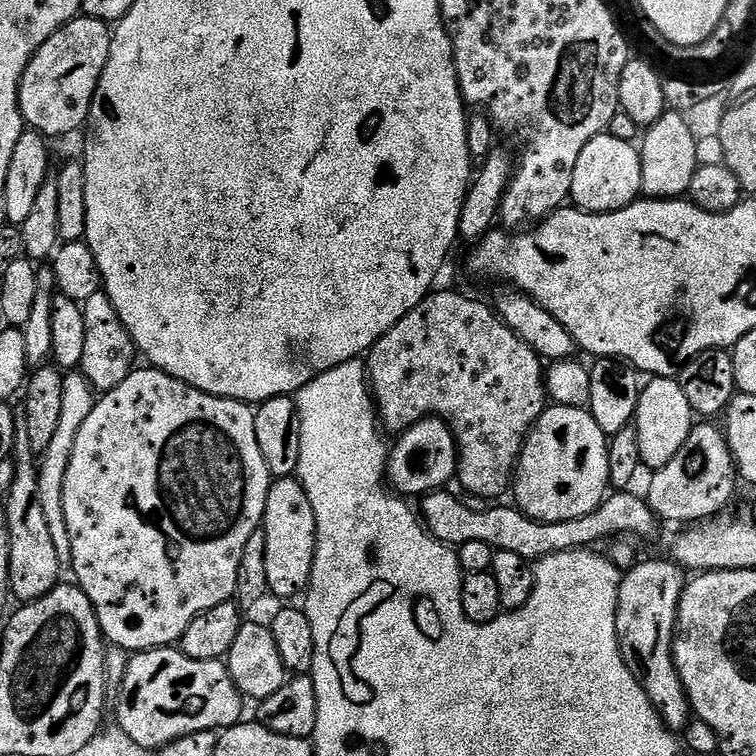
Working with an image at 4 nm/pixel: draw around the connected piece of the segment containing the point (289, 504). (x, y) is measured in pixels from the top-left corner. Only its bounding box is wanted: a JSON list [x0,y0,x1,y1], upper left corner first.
[262,475,316,602]

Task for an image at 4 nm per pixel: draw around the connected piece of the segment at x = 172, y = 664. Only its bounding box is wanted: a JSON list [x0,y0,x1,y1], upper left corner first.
[115,646,246,750]

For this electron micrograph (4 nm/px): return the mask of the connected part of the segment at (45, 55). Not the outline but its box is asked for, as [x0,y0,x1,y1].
[18,14,113,138]

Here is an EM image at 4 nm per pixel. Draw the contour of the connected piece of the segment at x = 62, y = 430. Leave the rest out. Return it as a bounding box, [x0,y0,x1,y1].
[38,374,94,574]

